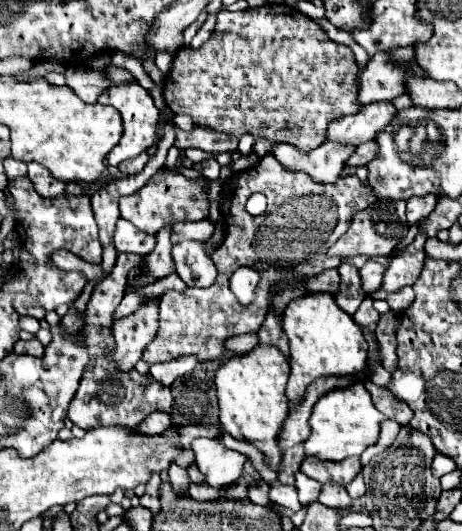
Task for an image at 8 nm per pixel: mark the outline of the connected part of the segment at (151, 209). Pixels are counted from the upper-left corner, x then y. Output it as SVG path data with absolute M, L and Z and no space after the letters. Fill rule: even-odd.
M167 167L159 169L137 193L119 199L121 217L139 227L145 233L157 233L159 227L177 221L201 221L209 215L209 201L205 197L205 185L201 179L189 181L181 173Z

